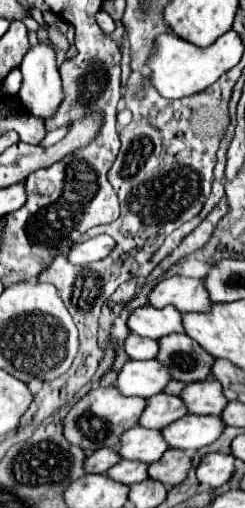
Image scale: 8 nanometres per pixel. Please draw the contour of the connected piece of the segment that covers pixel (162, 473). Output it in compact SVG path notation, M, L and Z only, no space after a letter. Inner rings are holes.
M167 449L163 457L149 465L149 477L163 481L167 487L179 485L185 481L191 469L191 457L181 449Z

